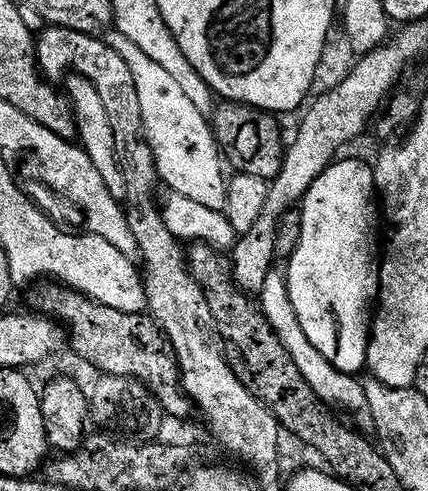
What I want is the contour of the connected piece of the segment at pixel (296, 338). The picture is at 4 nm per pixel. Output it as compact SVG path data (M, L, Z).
M273 269L266 275L258 294L260 311L266 317L266 321L270 321L270 325L276 330L278 341L282 341L282 345L286 345L286 353L290 353L290 361L294 361L294 365L298 365L298 373L302 373L302 377L310 385L313 393L327 404L333 405L332 403L334 403L338 407L345 407L346 410L353 411L356 414L357 424L355 423L355 426L361 432L371 432L372 418L370 409L366 405L363 382L355 374L339 371L334 365L330 365L330 361L326 361L326 357L322 357L322 353L318 353L318 349L314 349L314 345L310 345L302 325L298 325L298 313L294 313L294 305L290 305L287 278L278 271Z

